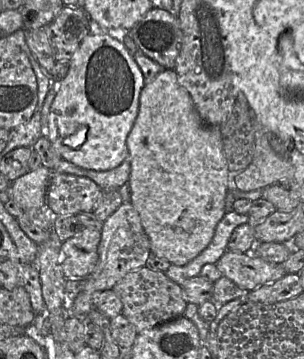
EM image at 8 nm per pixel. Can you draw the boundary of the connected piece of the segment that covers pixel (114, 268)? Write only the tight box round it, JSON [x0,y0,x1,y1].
[72,202,151,320]

